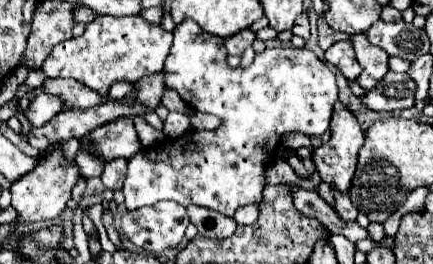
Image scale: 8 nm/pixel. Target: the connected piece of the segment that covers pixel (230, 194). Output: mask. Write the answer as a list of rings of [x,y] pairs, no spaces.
[[[192,19],[178,23],[172,35],[174,35],[174,43],[170,47],[164,65],[166,87],[174,89],[182,97],[182,101],[190,103],[194,109],[218,115],[222,119],[222,125],[210,133],[192,131],[190,135],[168,141],[166,147],[158,145],[150,149],[140,149],[128,161],[128,173],[122,189],[126,195],[126,209],[138,209],[144,205],[154,205],[164,199],[172,199],[184,207],[192,203],[206,209],[214,209],[226,217],[234,217],[236,209],[248,203],[262,201],[264,171],[270,157],[274,157],[280,145],[280,137],[284,133],[300,131],[306,135],[322,135],[324,131],[328,131],[332,107],[338,99],[336,75],[308,47],[302,49],[270,47],[264,49],[262,53],[256,53],[250,67],[230,69],[226,61],[228,55],[224,49],[224,39],[216,35],[208,35]]]

